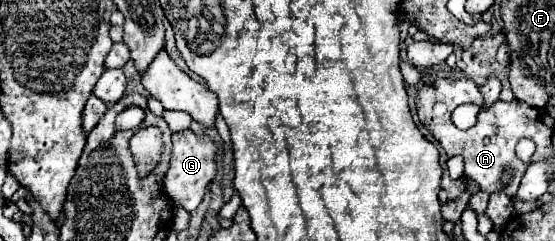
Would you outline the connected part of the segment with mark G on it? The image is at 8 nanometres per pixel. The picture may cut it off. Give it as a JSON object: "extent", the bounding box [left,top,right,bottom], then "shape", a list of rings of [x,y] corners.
{"extent":[164,130,218,212],"shape":[[[192,130],[172,132],[172,154],[164,176],[164,192],[172,200],[182,204],[184,210],[190,212],[196,210],[208,190],[208,184],[216,176],[216,168],[218,168],[216,156],[218,156],[218,146],[208,134],[196,134]]]}

